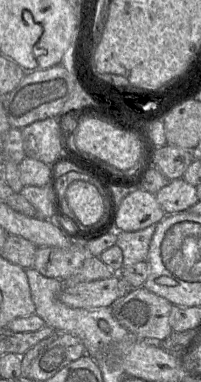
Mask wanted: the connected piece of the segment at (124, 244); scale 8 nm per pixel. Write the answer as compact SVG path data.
M152 224L138 231L118 232L116 245L122 251L123 267L128 267L140 261L146 261L155 228L156 224Z

